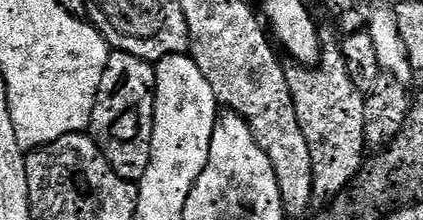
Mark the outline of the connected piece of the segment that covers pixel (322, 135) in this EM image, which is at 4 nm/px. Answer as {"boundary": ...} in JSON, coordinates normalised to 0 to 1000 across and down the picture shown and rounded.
{"boundary":[[[768,132],[757,145],[757,168],[766,209],[754,314],[683,295],[674,305],[674,345],[688,405],[697,514],[707,532],[707,586],[716,586],[726,677],[735,677],[740,900],[785,914],[842,805],[868,705],[858,605],[863,432],[839,405],[804,209],[794,191],[778,195],[787,177],[785,150]]]}

